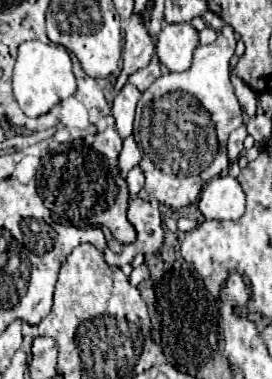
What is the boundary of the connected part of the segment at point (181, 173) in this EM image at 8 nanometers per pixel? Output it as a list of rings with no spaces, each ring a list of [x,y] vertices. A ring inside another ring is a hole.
[[[222,28],[224,32],[218,34],[216,42],[208,44],[208,46],[198,46],[194,52],[194,62],[190,66],[188,72],[182,74],[162,74],[140,98],[140,112],[138,112],[138,128],[136,128],[136,142],[142,150],[142,160],[140,160],[140,168],[144,170],[146,176],[146,184],[144,190],[154,196],[160,204],[170,206],[170,208],[182,208],[182,206],[190,206],[192,202],[198,200],[198,194],[202,190],[202,186],[212,180],[214,176],[218,176],[224,168],[228,168],[228,156],[226,156],[226,140],[230,130],[242,124],[242,108],[238,104],[238,98],[234,94],[234,88],[230,84],[230,58],[234,56],[234,48],[236,48],[236,38],[234,32],[230,28]],[[144,108],[168,108],[168,130],[164,126],[164,118],[144,118]],[[148,128],[156,128],[158,136],[148,136],[146,130]]]

